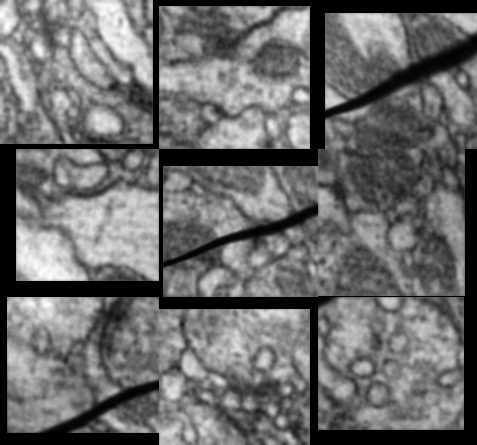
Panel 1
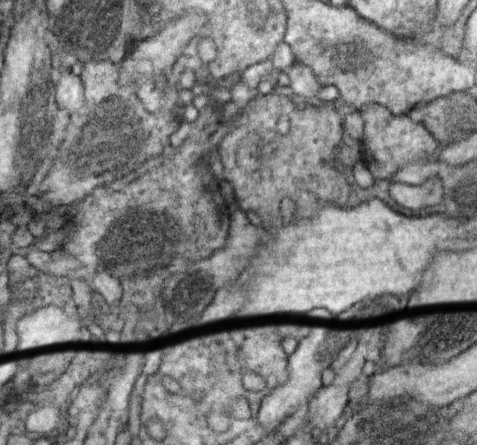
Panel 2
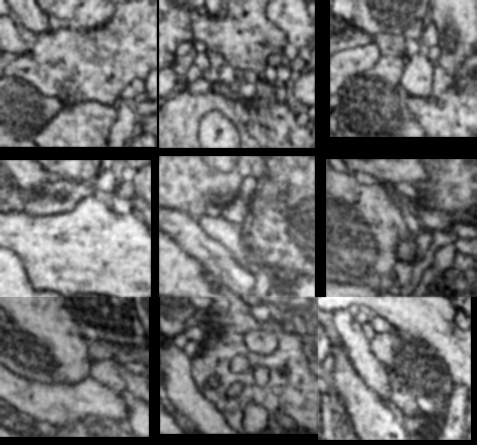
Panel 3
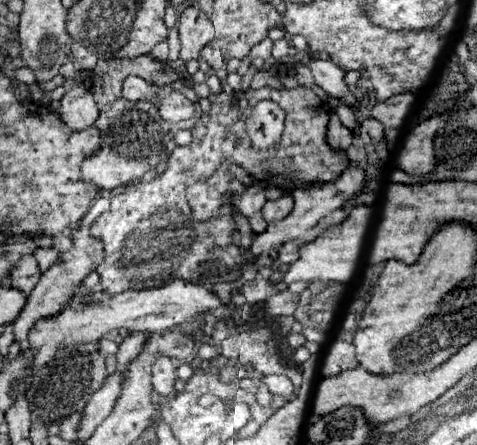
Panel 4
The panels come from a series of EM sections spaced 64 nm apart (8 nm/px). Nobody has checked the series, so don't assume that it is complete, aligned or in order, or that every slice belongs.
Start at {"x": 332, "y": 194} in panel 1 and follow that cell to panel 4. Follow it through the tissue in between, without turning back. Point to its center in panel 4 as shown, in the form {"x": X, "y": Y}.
{"x": 196, "y": 30}

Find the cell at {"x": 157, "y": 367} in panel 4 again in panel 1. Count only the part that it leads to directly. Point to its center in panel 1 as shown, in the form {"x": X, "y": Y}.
{"x": 6, "y": 14}

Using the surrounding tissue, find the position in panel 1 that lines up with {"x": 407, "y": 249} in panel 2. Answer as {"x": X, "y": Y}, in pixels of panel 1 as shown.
{"x": 88, "y": 227}

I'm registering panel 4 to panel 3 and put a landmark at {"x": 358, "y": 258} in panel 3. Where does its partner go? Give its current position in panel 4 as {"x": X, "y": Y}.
{"x": 132, "y": 265}

